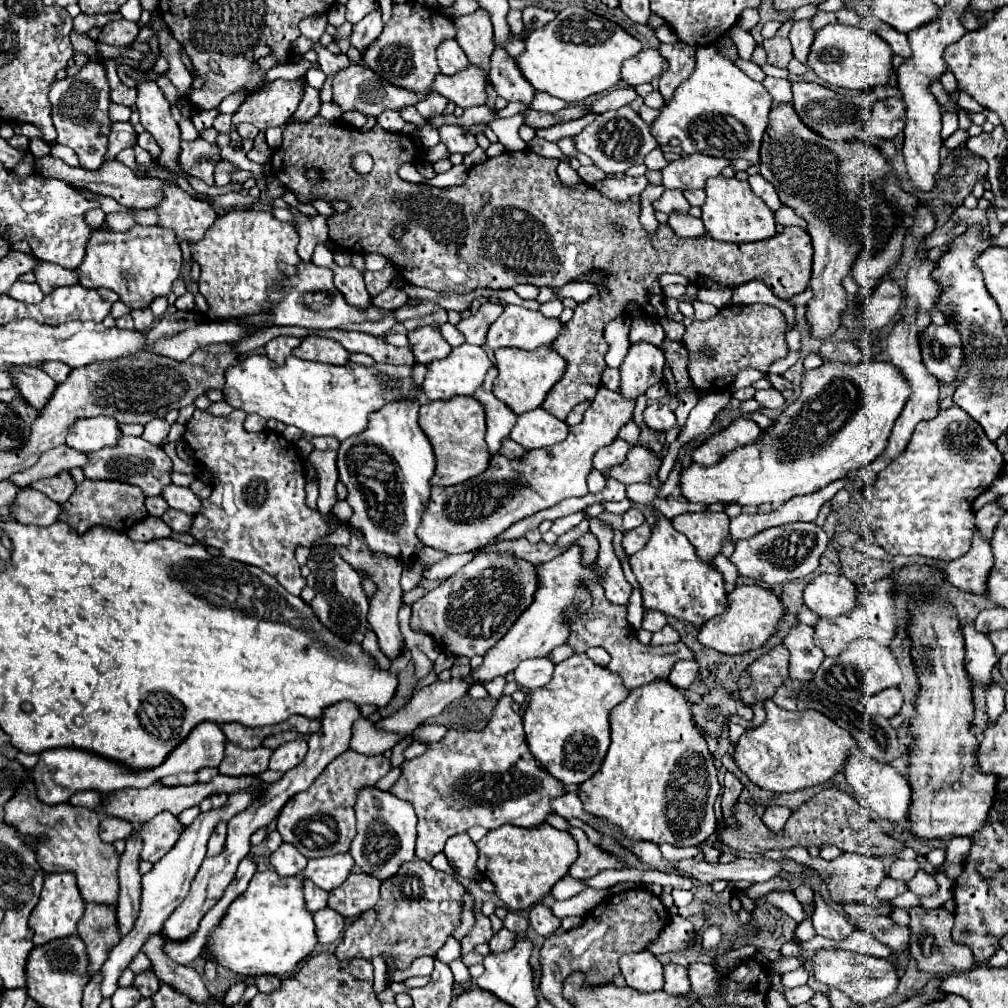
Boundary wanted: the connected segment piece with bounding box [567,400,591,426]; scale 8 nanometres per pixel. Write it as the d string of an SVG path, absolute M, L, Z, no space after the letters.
M591 400L587 402L587 406L585 404L579 404L579 406L575 406L571 412L569 412L569 416L567 416L567 424L569 426L575 426L575 424L579 424L581 422L581 418L583 418L583 414L585 414L585 410L591 406Z

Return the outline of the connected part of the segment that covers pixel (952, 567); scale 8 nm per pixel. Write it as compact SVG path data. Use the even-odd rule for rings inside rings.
M973 528L971 548L961 558L953 560L951 564L943 564L943 566L937 564L937 560L927 562L927 558L921 558L921 562L939 566L955 588L973 592L973 594L985 594L985 576L989 574L989 568L993 566L991 542L981 534L979 528Z

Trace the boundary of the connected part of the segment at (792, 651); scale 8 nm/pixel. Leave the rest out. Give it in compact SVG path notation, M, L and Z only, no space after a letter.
M799 624L783 638L783 646L789 650L789 672L793 680L811 680L819 670L825 654L813 642L815 630L807 624Z

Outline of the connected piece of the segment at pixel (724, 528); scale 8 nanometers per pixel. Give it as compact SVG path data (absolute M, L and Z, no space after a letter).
M689 512L675 516L671 522L689 538L705 564L713 564L713 558L721 552L723 544L731 540L729 516L725 512Z

